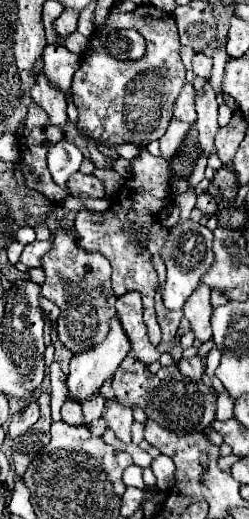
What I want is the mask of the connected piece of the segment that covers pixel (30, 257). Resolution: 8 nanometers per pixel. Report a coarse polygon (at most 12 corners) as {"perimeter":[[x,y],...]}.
{"perimeter":[[34,240],[24,246],[20,262],[38,268],[50,242]]}

